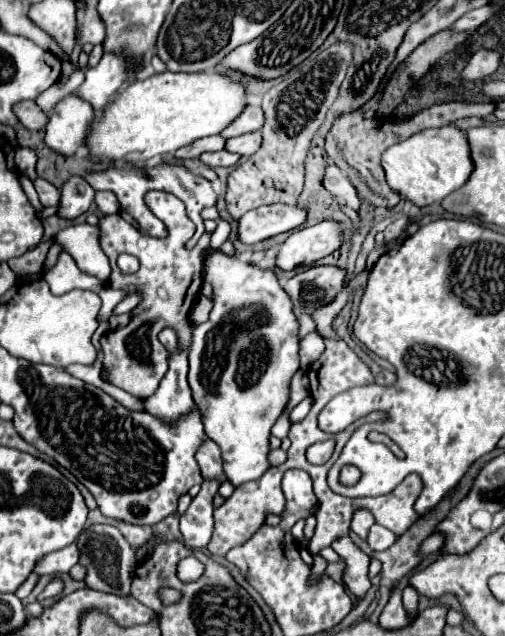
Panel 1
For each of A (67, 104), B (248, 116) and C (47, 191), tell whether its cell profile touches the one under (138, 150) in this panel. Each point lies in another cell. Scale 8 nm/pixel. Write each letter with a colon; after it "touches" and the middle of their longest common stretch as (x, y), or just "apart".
A: touches (88, 129)
B: touches (233, 119)
C: apart

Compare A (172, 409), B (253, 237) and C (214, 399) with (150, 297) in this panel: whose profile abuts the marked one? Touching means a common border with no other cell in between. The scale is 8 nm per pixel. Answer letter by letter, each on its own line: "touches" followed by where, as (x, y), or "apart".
A: touches (169, 354)
B: apart
C: touches (202, 268)

